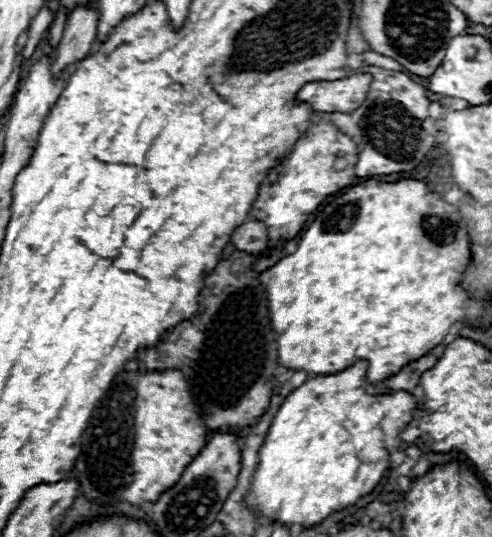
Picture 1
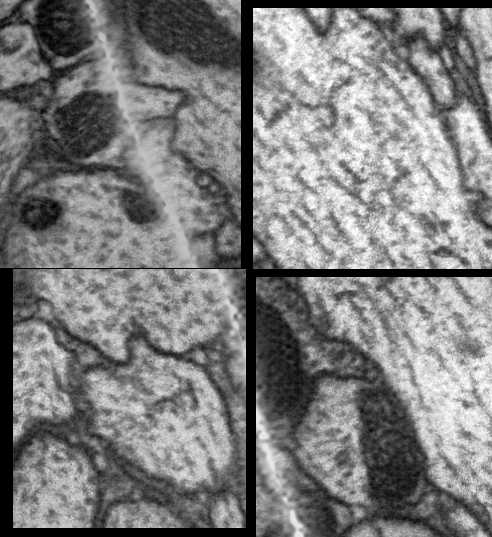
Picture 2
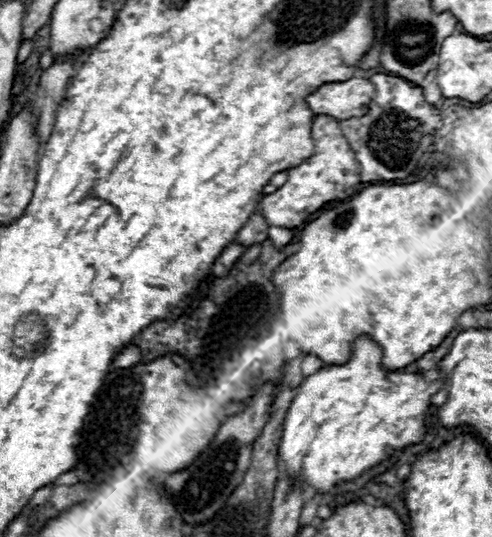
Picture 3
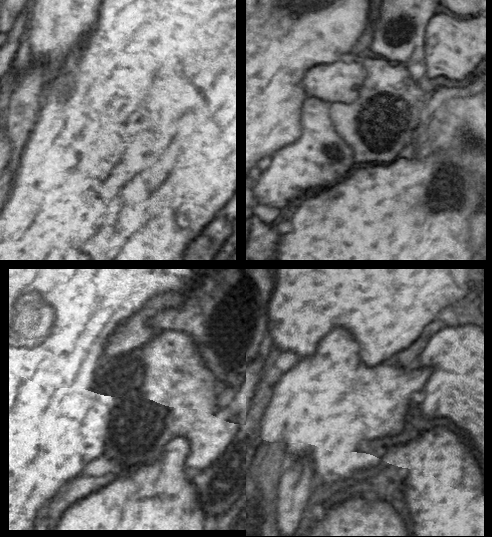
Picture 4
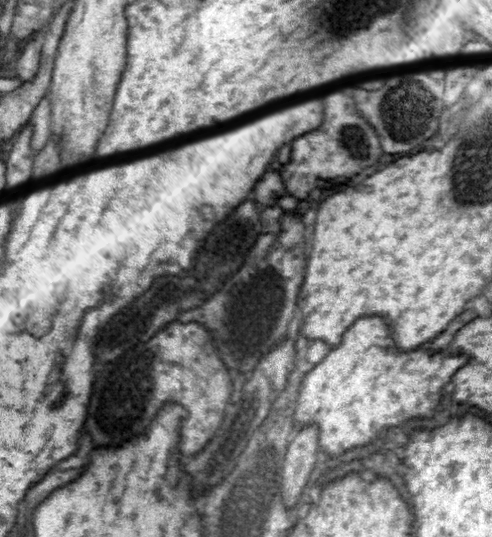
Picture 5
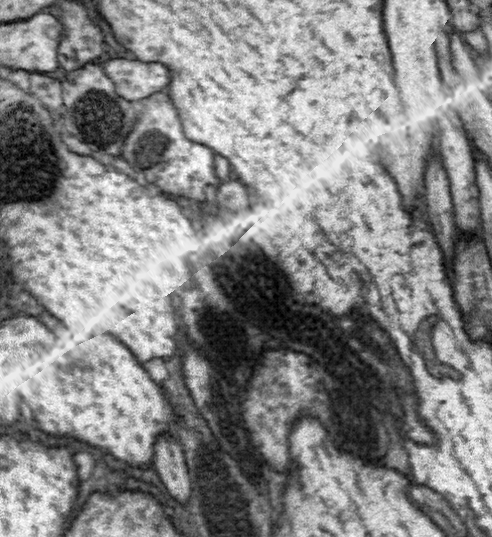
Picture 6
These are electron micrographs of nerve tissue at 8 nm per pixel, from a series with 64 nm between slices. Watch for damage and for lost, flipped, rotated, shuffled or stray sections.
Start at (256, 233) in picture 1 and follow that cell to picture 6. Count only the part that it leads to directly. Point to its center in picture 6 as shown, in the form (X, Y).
(233, 196)

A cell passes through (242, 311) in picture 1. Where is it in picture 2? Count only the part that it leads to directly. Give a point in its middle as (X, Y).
(272, 356)

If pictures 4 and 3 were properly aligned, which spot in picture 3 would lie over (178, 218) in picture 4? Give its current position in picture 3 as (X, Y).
(197, 236)

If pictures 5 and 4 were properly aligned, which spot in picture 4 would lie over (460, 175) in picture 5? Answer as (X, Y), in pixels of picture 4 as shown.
(438, 179)

